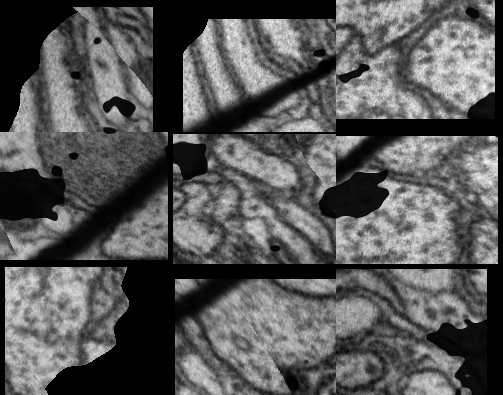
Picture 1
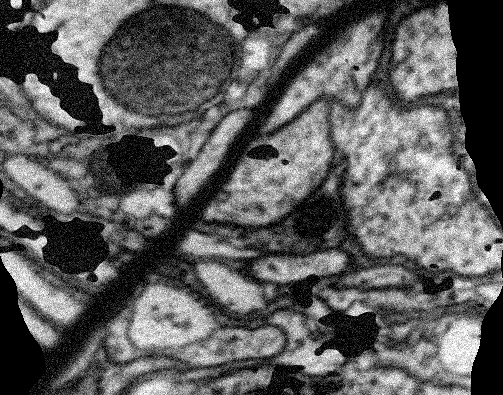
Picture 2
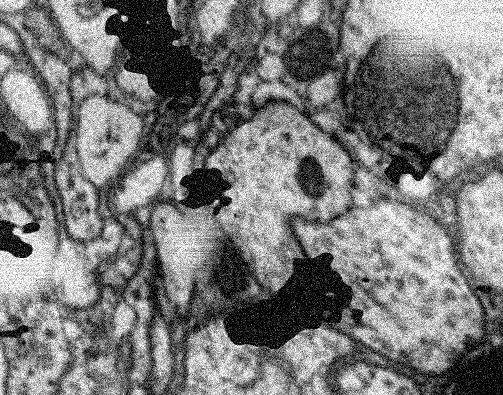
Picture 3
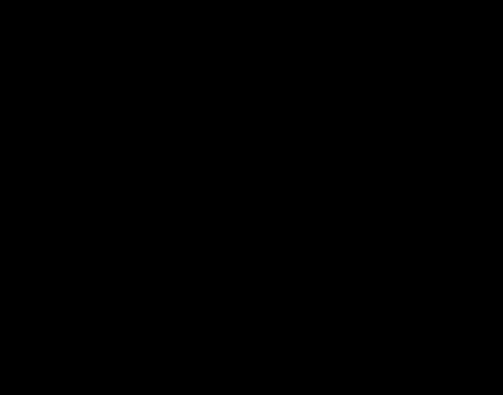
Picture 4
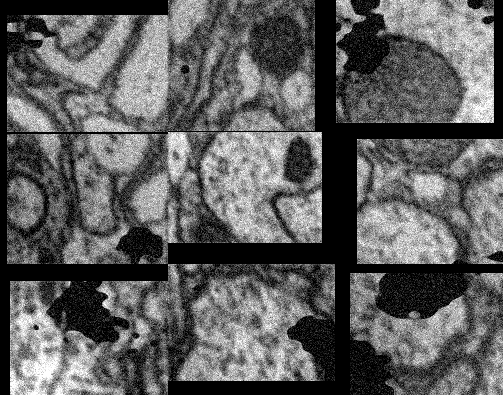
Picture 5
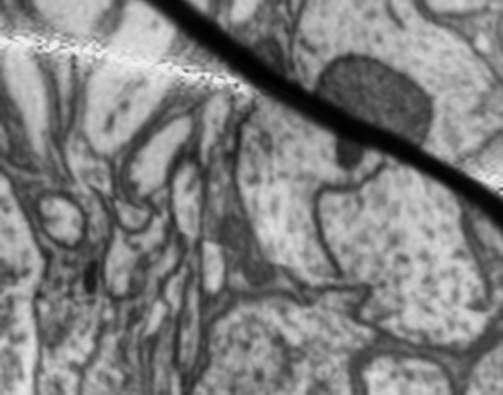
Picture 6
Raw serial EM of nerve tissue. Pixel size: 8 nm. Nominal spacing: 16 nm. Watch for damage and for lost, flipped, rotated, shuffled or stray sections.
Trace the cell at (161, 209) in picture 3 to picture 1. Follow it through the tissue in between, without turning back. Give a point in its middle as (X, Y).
(238, 153)

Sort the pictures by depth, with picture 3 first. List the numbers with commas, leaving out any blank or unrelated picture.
3, 1, 2, 6, 5

